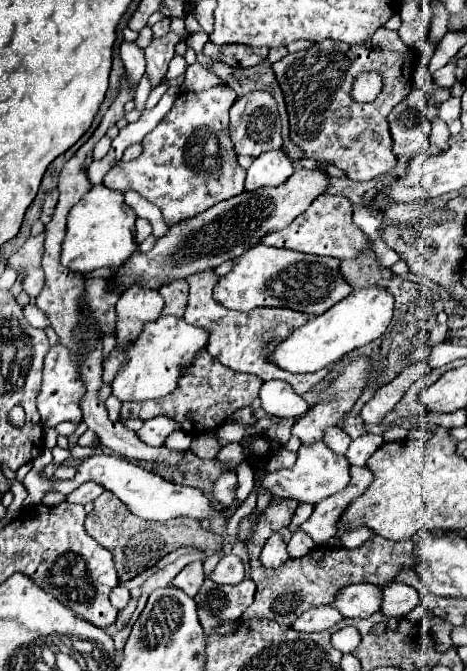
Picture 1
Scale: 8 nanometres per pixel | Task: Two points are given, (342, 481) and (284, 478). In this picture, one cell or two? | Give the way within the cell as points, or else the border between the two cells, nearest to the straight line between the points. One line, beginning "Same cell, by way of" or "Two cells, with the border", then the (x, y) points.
Same cell, by way of (307, 481), (284, 482)

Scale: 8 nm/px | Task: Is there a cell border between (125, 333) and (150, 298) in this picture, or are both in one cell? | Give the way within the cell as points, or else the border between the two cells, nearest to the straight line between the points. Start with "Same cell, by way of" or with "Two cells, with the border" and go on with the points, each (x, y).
Same cell, by way of (140, 311)

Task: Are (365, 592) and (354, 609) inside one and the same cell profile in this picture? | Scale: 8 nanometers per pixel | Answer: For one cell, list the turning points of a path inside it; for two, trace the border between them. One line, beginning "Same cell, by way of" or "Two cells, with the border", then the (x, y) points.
Same cell, by way of (363, 602)

